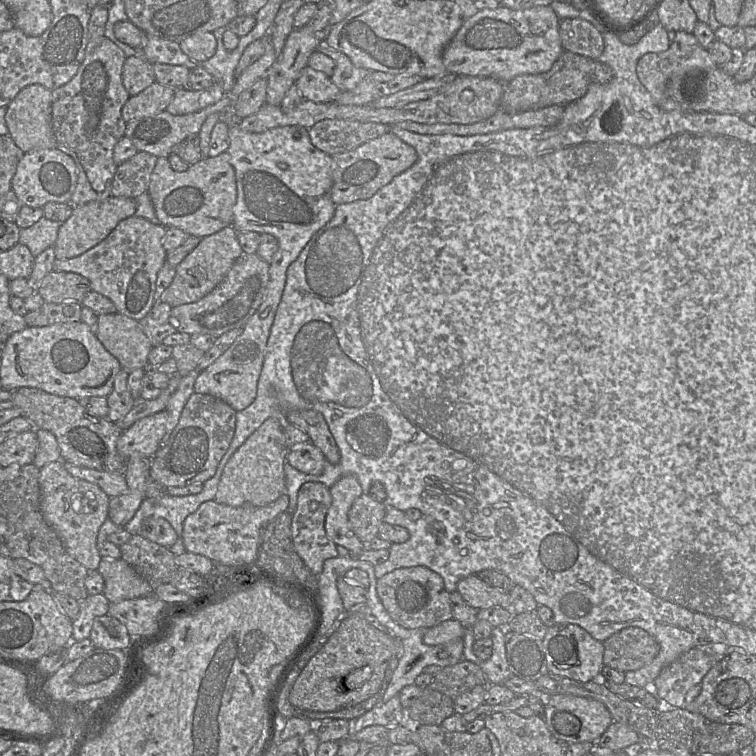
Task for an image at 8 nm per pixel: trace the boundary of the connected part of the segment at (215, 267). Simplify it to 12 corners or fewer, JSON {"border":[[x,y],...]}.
{"border":[[233,226],[202,238],[160,301],[200,300],[243,252]]}

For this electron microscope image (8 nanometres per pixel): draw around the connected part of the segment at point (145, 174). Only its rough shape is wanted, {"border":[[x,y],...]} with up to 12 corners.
{"border":[[138,151],[117,166],[111,196],[147,192],[157,160]]}

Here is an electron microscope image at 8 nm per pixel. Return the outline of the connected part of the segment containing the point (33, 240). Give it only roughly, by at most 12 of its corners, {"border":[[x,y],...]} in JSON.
{"border":[[43,216],[20,229],[19,243],[36,257],[54,246],[61,223]]}

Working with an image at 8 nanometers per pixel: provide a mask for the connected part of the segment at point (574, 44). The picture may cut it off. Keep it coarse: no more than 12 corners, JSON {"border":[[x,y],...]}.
{"border":[[561,19],[566,52],[598,59],[601,32],[585,19]]}

